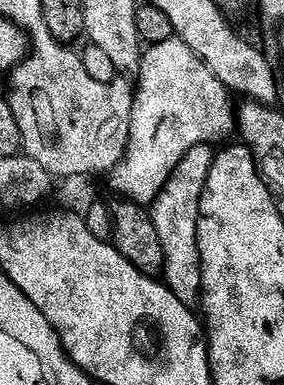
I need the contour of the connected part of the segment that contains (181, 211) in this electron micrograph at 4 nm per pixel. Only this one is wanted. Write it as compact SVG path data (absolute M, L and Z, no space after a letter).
M210 145L189 148L185 160L173 168L173 176L161 188L161 192L150 203L149 213L161 236L161 248L165 248L165 264L161 275L162 281L184 304L194 307L203 297L203 273L201 256L197 244L197 224L199 223L199 205L205 193L205 184L213 168L216 151Z

